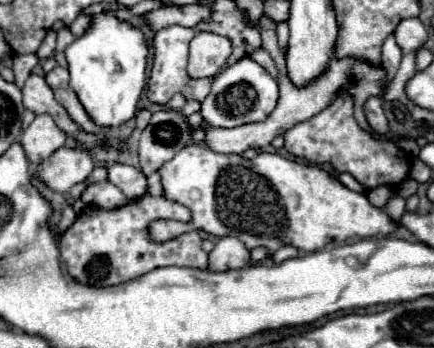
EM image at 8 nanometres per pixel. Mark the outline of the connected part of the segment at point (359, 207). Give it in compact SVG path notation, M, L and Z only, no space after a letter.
M186 145L178 151L170 161L160 167L162 187L166 199L174 199L192 211L190 223L182 221L162 221L150 227L154 241L168 241L186 231L206 231L216 237L238 237L248 249L266 247L270 255L278 251L278 247L294 245L304 253L314 253L326 249L326 245L346 243L354 237L376 237L388 235L394 227L392 219L378 207L370 205L366 195L356 193L342 185L338 177L326 173L324 169L314 169L316 165L302 165L290 159L284 159L276 153L258 153L256 159L248 161L240 155L220 155L210 151L206 145Z

